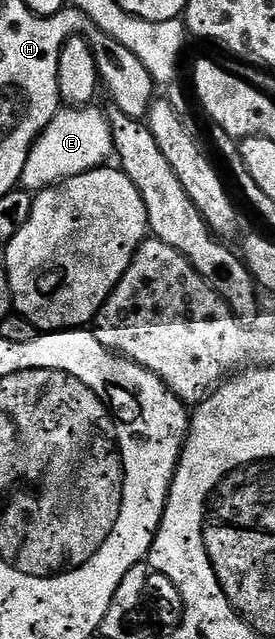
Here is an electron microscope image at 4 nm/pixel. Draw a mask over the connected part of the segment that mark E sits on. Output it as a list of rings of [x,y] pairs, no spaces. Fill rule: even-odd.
[[[97,105],[66,106],[58,110],[51,125],[47,125],[47,129],[43,129],[41,136],[33,143],[27,165],[23,165],[20,186],[30,193],[45,191],[71,177],[79,177],[79,173],[106,166],[113,158],[113,138],[108,114],[104,110],[100,111]]]

